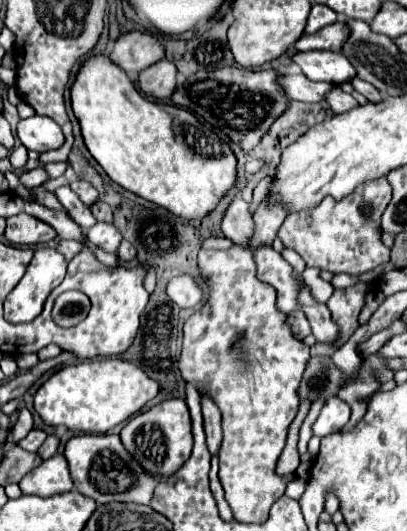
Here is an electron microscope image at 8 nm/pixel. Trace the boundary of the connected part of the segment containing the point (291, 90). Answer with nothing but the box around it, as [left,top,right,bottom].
[279,63,335,102]

